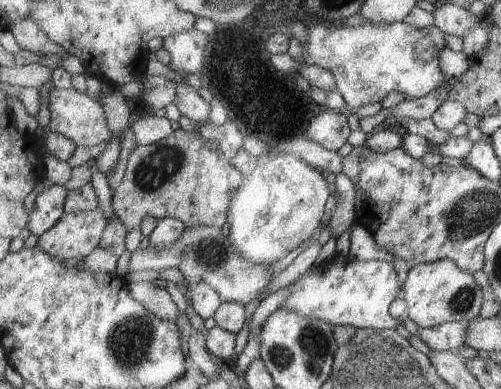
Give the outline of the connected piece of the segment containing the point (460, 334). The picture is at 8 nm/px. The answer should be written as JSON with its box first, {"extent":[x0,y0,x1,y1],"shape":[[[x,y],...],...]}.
{"extent":[418,322,468,352],"shape":[[[447,322],[432,328],[418,328],[419,338],[431,350],[438,352],[458,352],[466,344],[468,322]]]}

